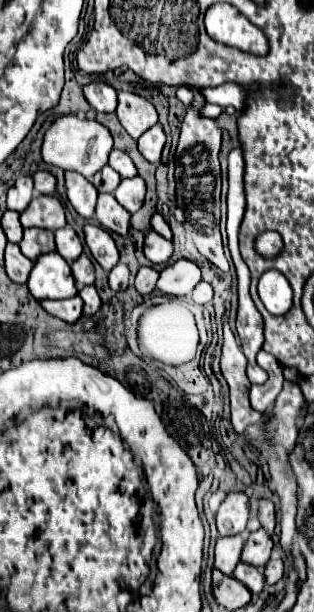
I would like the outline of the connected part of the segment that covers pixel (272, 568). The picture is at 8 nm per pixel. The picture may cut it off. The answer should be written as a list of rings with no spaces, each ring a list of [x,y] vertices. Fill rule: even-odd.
[[[270,558],[264,566],[266,584],[276,584],[284,576],[284,560],[282,558]]]

